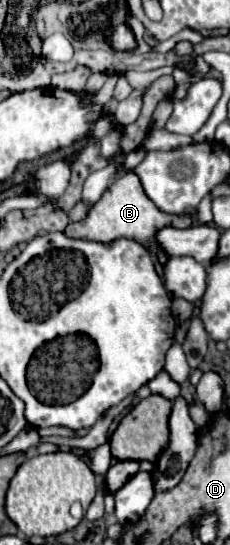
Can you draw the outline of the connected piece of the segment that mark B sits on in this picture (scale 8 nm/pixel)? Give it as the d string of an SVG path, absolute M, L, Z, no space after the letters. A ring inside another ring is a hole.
M127 173L121 175L105 193L103 197L93 205L93 209L89 211L89 215L79 221L79 223L69 223L65 229L67 237L73 239L87 239L87 241L99 241L99 243L111 243L115 239L137 239L143 247L149 249L149 253L153 253L157 257L157 261L161 265L165 265L169 261L169 255L159 247L153 245L155 243L155 235L157 231L161 231L163 227L175 227L175 229L187 229L193 225L193 219L189 215L167 215L163 211L159 211L151 199L145 195L137 175Z

